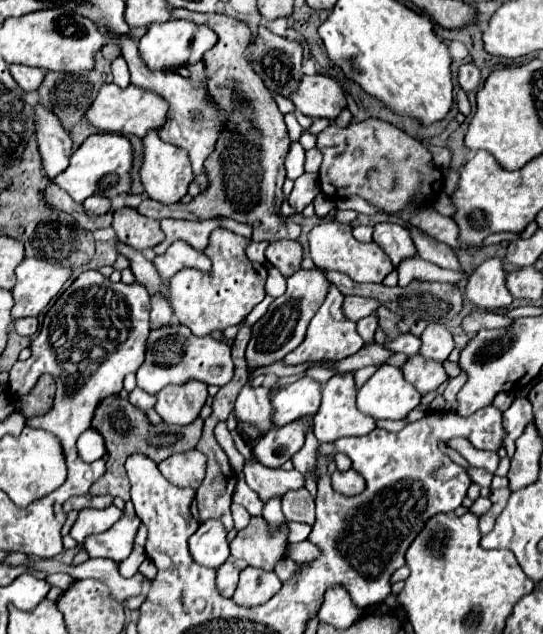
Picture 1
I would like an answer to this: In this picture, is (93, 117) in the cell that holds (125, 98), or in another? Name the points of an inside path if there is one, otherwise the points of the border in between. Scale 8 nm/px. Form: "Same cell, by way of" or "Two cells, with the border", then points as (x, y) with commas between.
Same cell, by way of (114, 105)

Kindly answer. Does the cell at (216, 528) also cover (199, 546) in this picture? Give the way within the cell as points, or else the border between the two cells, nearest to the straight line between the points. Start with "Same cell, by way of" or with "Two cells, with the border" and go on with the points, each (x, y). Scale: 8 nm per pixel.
Same cell, by way of (209, 539)

